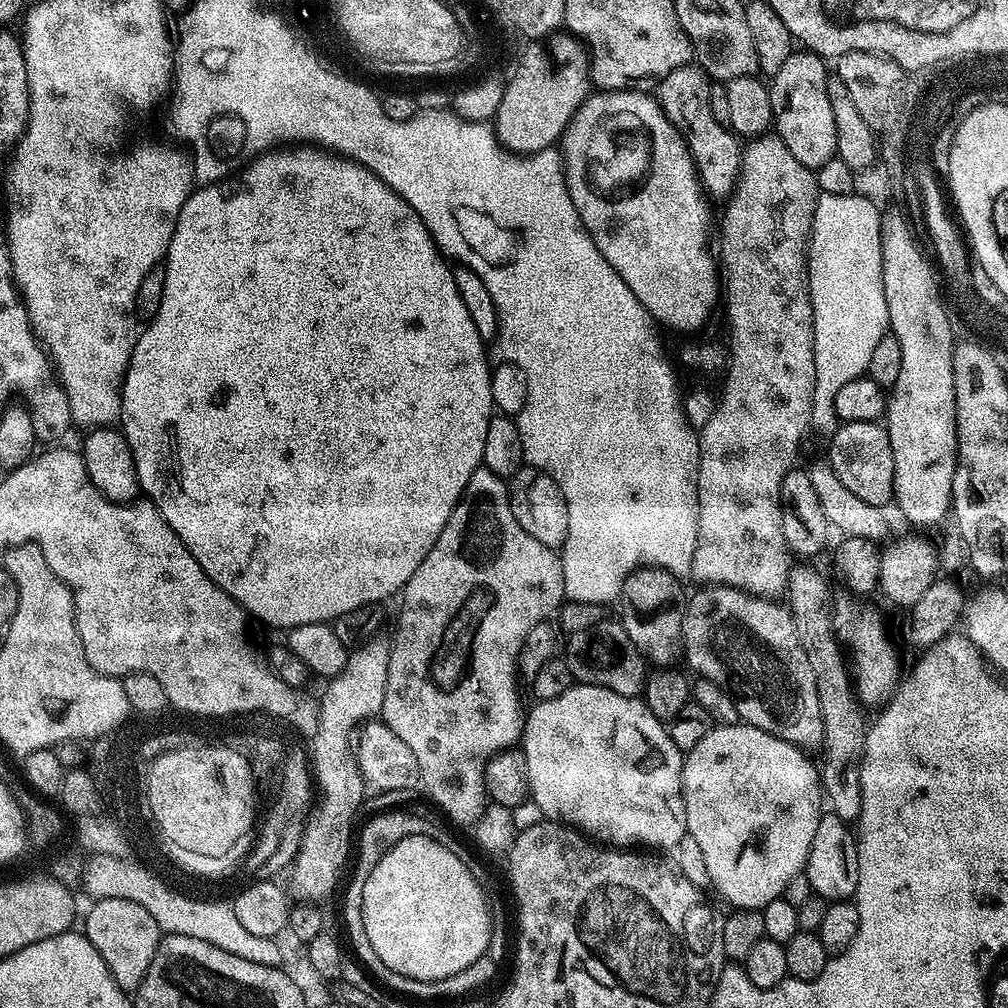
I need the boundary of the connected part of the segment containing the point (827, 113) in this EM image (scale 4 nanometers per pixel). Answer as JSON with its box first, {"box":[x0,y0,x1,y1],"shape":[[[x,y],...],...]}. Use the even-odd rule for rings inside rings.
{"box":[770,50,836,170],"shape":[[[793,50],[790,58],[770,78],[770,106],[775,135],[782,138],[786,150],[813,170],[830,162],[836,156],[836,127],[834,110],[830,106],[825,61],[815,52]]]}

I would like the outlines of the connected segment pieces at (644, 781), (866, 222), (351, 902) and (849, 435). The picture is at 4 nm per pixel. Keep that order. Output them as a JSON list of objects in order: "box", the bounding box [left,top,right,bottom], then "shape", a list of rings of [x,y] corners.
[{"box":[522,682,688,850],"shape":[[[576,682],[566,690],[566,694],[558,694],[558,698],[541,700],[531,706],[533,708],[529,707],[524,717],[522,751],[526,754],[528,791],[531,803],[540,807],[545,818],[567,824],[601,845],[615,846],[620,850],[628,850],[633,846],[639,846],[644,850],[664,850],[660,848],[675,849],[679,845],[680,840],[688,830],[686,810],[684,809],[684,794],[680,790],[685,753],[680,752],[678,746],[674,746],[666,724],[650,712],[643,699],[614,694],[614,690],[606,690],[602,686]]]},{"box":[808,195,889,434],"shape":[[[821,195],[814,210],[812,238],[808,241],[808,289],[814,318],[814,394],[812,424],[825,434],[837,427],[834,398],[846,382],[865,375],[874,346],[889,331],[886,294],[882,290],[882,248],[880,246],[880,212],[868,196]]]},{"box":[343,812,496,1001],"shape":[[[380,812],[376,816],[376,822],[378,824],[378,834],[366,834],[363,838],[361,835],[360,851],[355,853],[353,881],[343,889],[344,928],[348,931],[348,940],[352,943],[353,950],[356,951],[356,953],[354,953],[355,959],[359,961],[376,980],[377,978],[380,979],[386,987],[393,988],[394,991],[400,992],[396,994],[404,998],[415,998],[417,1001],[436,1000],[439,996],[460,996],[459,998],[464,998],[469,994],[475,993],[472,992],[475,988],[480,988],[483,984],[490,983],[496,976],[496,964],[491,960],[491,955],[485,954],[480,956],[478,962],[470,962],[470,966],[466,966],[466,970],[462,970],[450,978],[442,978],[441,980],[415,980],[414,978],[403,976],[394,970],[390,970],[380,961],[378,954],[374,954],[374,946],[370,946],[370,938],[366,938],[366,926],[362,922],[362,910],[360,909],[362,906],[364,883],[369,874],[374,870],[374,866],[378,866],[378,862],[395,844],[411,836],[429,836],[430,839],[436,840],[452,852],[459,853],[461,851],[458,837],[451,836],[440,824],[431,824],[424,816],[411,816],[408,812]]]},{"box":[826,422,896,509],"shape":[[[870,422],[841,423],[831,433],[826,459],[834,474],[850,493],[857,495],[870,506],[887,509],[896,495],[894,486],[894,450],[890,446],[890,434],[883,423]]]}]

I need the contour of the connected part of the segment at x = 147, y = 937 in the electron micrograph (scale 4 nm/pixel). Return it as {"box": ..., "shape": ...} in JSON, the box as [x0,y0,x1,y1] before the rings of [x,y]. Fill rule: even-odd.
{"box":[83,898,162,993],"shape":[[[106,898],[96,900],[88,913],[83,913],[83,935],[102,954],[102,962],[110,970],[114,982],[126,993],[135,993],[136,987],[146,978],[146,970],[150,970],[150,962],[154,962],[154,950],[158,950],[162,929],[154,918],[150,918],[150,910],[138,906],[138,902],[130,902],[126,898]]]}

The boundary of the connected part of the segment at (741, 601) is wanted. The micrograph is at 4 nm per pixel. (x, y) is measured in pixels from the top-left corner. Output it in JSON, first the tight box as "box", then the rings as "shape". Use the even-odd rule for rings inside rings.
{"box":[682,586,824,750],"shape":[[[704,586],[701,592],[691,593],[688,596],[688,607],[684,609],[682,618],[682,656],[697,673],[697,677],[714,682],[722,686],[730,694],[734,706],[738,706],[738,714],[743,723],[754,726],[758,730],[766,730],[766,734],[774,734],[786,742],[790,742],[795,748],[805,750],[819,749],[824,742],[824,726],[822,724],[822,710],[818,706],[818,685],[814,682],[814,669],[810,667],[810,661],[806,658],[806,650],[802,650],[802,642],[798,642],[798,630],[794,626],[792,611],[783,603],[772,598],[751,596],[741,588],[726,588],[723,586]]]}

